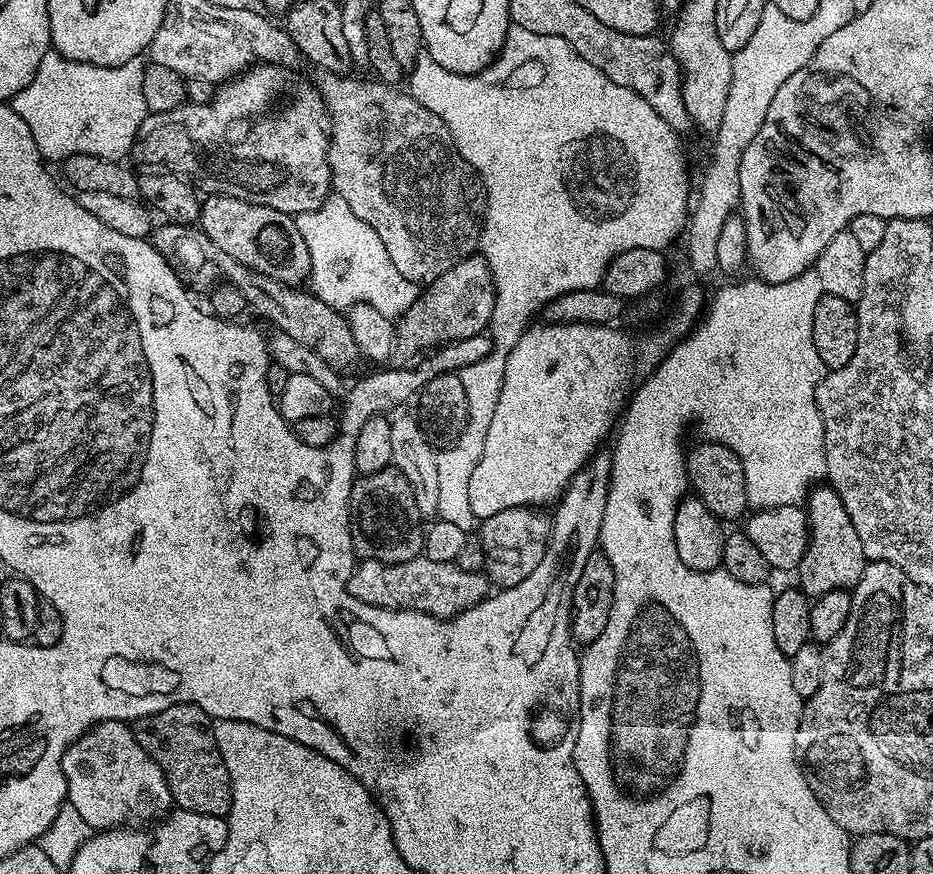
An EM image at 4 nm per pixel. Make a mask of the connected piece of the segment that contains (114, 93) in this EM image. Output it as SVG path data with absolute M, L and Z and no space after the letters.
M50 50L38 62L34 78L26 90L18 90L10 103L18 118L30 126L34 142L45 161L62 162L74 154L94 154L94 158L125 159L131 153L142 122L148 117L142 98L142 78L146 60L137 54L118 66L96 66L66 58Z

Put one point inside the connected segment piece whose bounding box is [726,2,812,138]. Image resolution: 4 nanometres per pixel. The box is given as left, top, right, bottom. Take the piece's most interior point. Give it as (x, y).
(758, 70)

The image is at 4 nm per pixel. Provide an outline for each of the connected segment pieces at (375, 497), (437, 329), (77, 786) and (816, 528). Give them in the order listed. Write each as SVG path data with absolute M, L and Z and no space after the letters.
M391 466L352 481L348 521L352 546L360 560L401 564L423 553L425 529L420 528L422 517L418 502L414 502L414 490L408 479Z
M479 254L467 256L431 280L422 294L417 295L416 301L405 310L404 315L399 317L399 347L404 347L408 352L423 353L444 344L452 344L456 340L481 335L491 325L495 301L494 278L484 257Z
M123 720L93 724L64 751L60 765L66 778L66 800L82 814L89 829L140 826L136 824L144 824L147 820L156 822L169 811L168 807L173 807L170 786L158 762L142 750L138 738Z
M816 486L809 491L806 501L808 515L808 545L800 559L798 587L805 596L815 598L834 590L851 590L862 578L864 565L869 563L862 550L862 538L850 522L850 514L842 506L842 498L830 486Z

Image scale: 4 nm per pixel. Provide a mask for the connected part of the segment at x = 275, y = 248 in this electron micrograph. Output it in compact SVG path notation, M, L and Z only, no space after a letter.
M212 194L207 199L200 206L198 227L212 239L214 246L218 246L218 250L226 250L226 254L230 254L230 258L242 262L242 266L250 266L250 270L254 270L258 274L266 274L270 278L282 281L283 284L300 286L309 279L312 271L310 254L293 217L265 204L251 204L233 196Z

